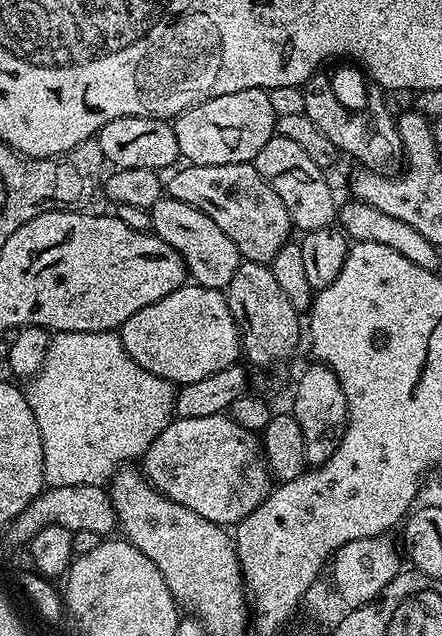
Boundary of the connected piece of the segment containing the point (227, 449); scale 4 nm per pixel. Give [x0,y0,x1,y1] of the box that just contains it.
[142,413,274,527]

